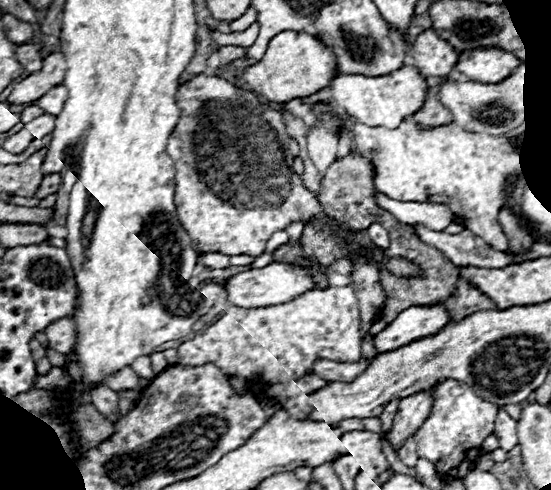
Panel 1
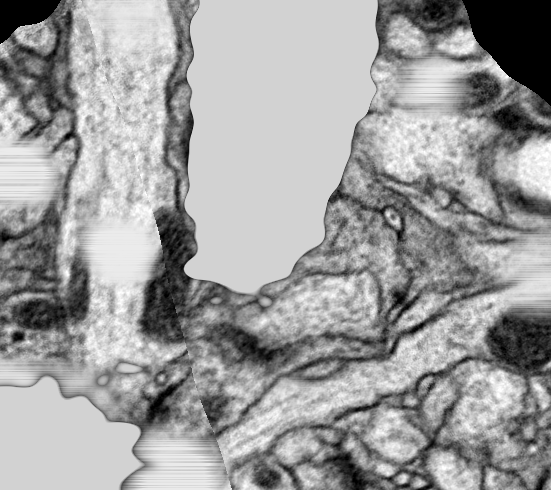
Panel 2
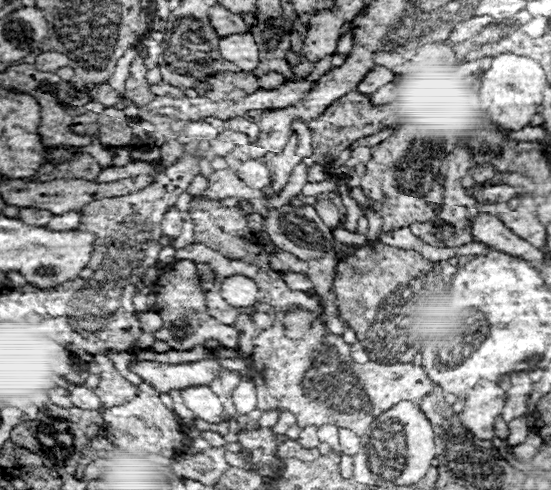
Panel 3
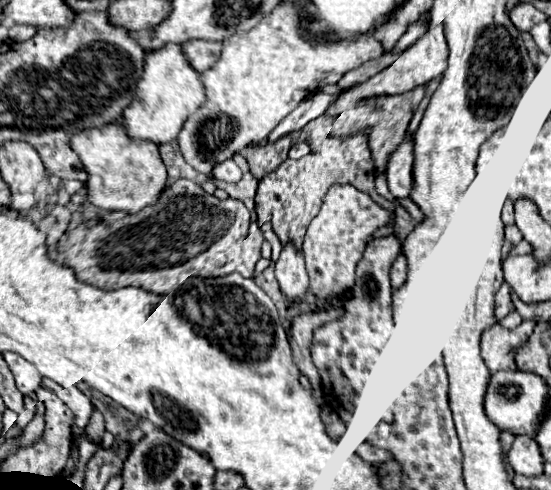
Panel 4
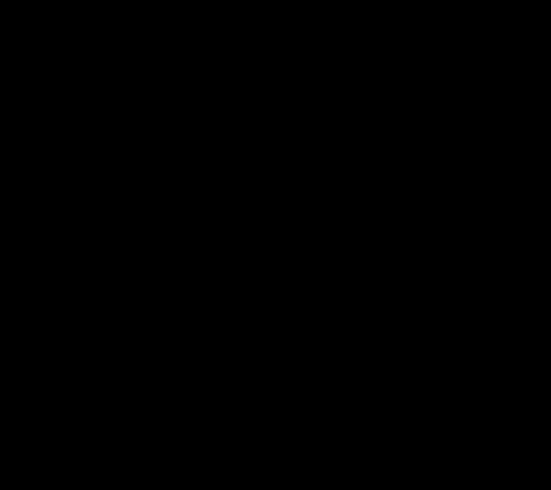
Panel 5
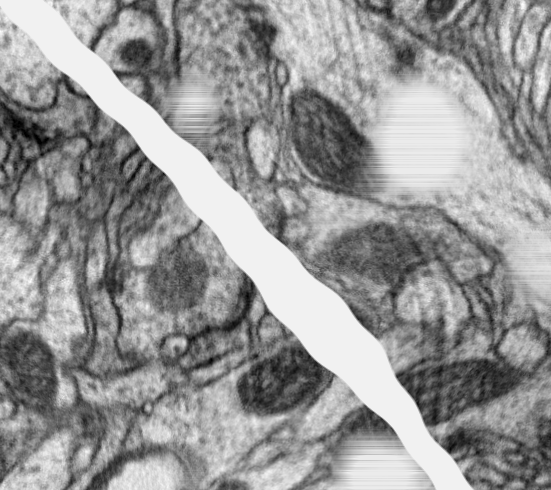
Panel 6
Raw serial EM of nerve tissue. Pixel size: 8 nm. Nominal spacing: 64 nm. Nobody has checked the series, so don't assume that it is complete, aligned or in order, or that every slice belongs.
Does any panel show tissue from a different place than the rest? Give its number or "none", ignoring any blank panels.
3

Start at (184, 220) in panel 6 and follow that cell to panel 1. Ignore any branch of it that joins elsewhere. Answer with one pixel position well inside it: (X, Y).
(276, 347)

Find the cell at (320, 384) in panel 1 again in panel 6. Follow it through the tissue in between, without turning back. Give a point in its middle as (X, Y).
(129, 166)

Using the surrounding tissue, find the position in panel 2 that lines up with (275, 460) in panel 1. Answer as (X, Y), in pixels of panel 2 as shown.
(284, 426)

